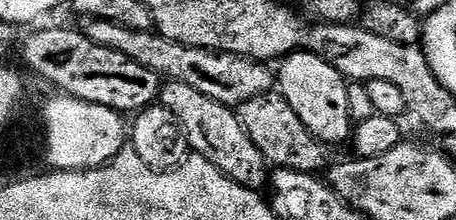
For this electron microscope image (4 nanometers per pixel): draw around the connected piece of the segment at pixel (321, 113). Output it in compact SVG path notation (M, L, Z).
M294 51L281 60L276 71L276 87L292 105L296 117L304 121L315 139L323 145L342 143L351 138L352 120L348 113L347 80L326 59L313 55L311 51Z

